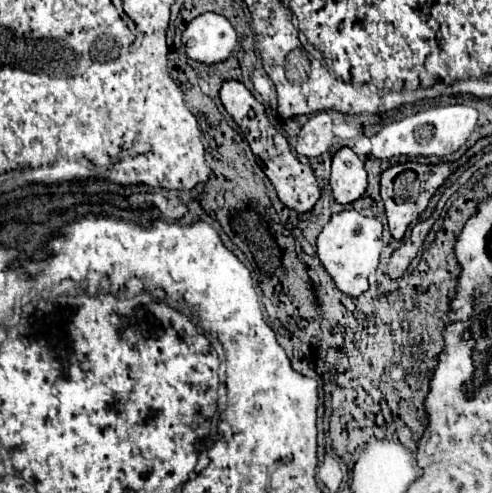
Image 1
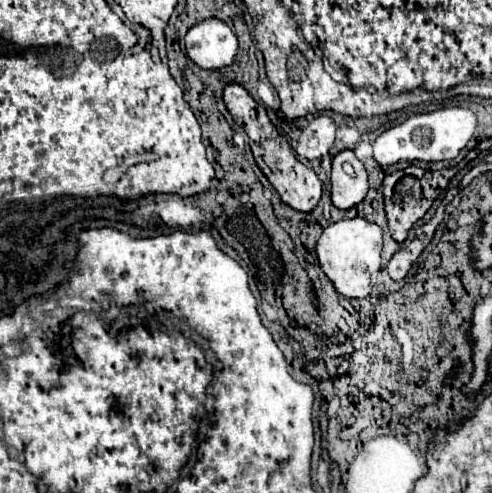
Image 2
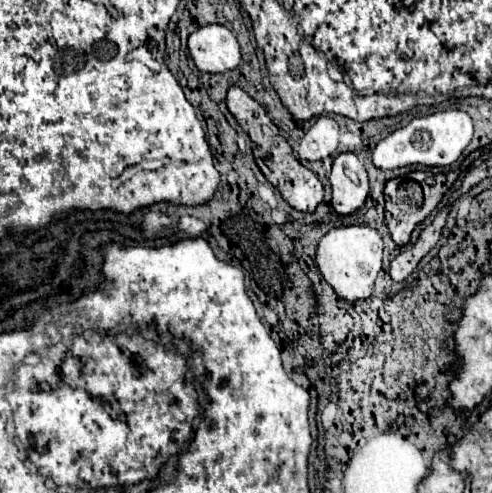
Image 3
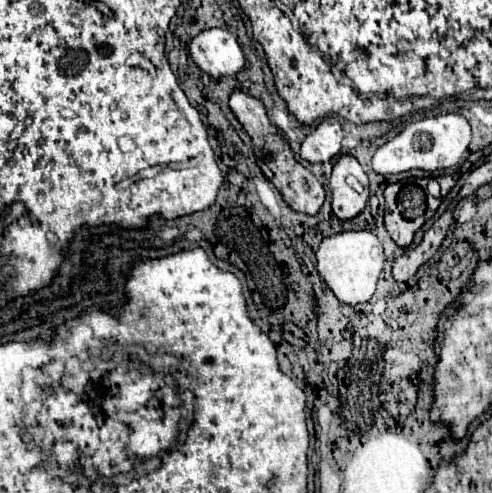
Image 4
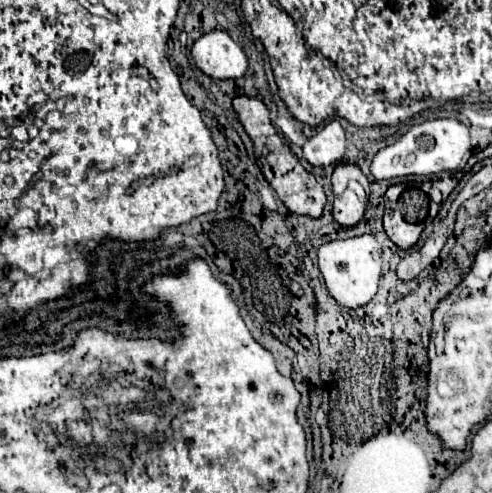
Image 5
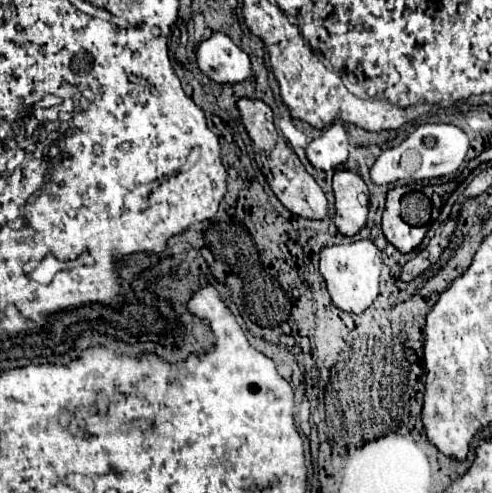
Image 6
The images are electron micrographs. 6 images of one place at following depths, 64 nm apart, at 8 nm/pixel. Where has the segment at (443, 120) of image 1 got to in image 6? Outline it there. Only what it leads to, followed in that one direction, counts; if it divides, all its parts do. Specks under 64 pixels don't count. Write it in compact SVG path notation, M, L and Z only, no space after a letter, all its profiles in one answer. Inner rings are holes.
M422 124L418 126L400 146L384 150L374 166L370 168L370 178L374 184L394 184L396 180L428 180L454 174L466 158L468 136L452 124Z

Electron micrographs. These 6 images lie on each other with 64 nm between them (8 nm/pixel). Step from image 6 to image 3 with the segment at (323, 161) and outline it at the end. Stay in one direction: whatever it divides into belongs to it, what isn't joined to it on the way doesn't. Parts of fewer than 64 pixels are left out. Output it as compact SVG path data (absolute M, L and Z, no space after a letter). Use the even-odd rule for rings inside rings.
M320 116L300 140L298 156L308 162L324 160L336 152L338 138L340 138L338 122L330 116Z

